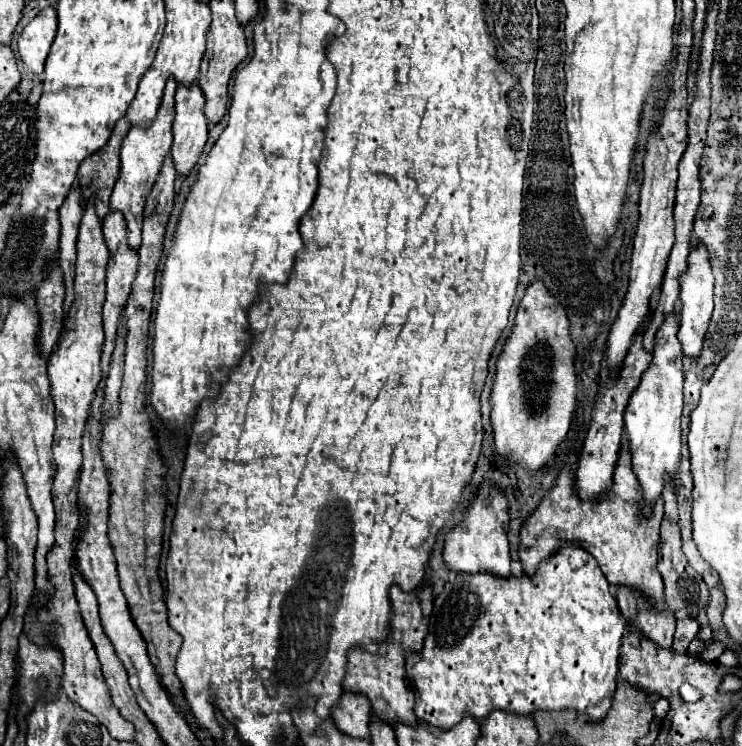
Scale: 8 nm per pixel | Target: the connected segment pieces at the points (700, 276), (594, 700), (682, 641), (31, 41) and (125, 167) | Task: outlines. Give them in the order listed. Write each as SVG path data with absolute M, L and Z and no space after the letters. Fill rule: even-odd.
M696 244L694 250L690 250L688 254L688 268L686 272L680 276L680 300L682 300L682 312L680 312L680 330L678 330L678 338L682 342L684 354L690 356L692 360L700 354L702 350L702 342L704 342L704 334L712 316L712 288L714 282L708 282L708 250L704 248L704 244Z
M566 544L564 548L560 548L558 552L548 556L548 560L542 560L536 576L522 574L520 578L516 578L516 576L498 578L498 576L492 576L490 572L476 572L476 574L450 572L448 580L442 586L442 592L438 592L434 598L434 612L430 616L430 628L428 628L424 646L422 646L420 654L412 652L412 656L408 656L408 660L406 660L406 676L416 694L414 712L420 720L426 720L444 730L458 724L464 718L464 712L472 714L476 720L482 720L492 710L506 710L512 714L532 714L540 708L542 710L574 708L578 712L588 714L590 720L602 720L606 716L606 712L610 710L614 690L616 690L618 656L620 656L618 650L620 650L624 628L626 628L626 624L620 620L620 610L616 604L616 598L610 592L610 584L608 584L606 576L602 574L602 570L598 568L598 562L590 556L590 552L586 552L584 548L572 546L572 544Z
M682 618L682 620L678 620L672 648L674 648L676 652L684 654L686 648L688 648L688 644L696 638L698 628L700 628L700 622L698 622L698 620L692 620L692 618Z
M44 8L36 18L28 22L28 26L18 38L18 52L22 62L38 76L44 72L44 62L56 36L56 28L56 10Z
M168 80L166 88L164 88L164 98L162 98L160 110L150 124L152 128L146 128L146 130L144 128L130 128L128 136L122 142L120 178L118 178L114 192L110 196L110 210L120 210L124 214L126 230L128 230L128 244L134 252L140 248L140 228L142 228L144 202L152 190L152 184L156 182L156 176L160 174L164 158L170 154L172 122L174 122L174 94L176 94L176 82Z

